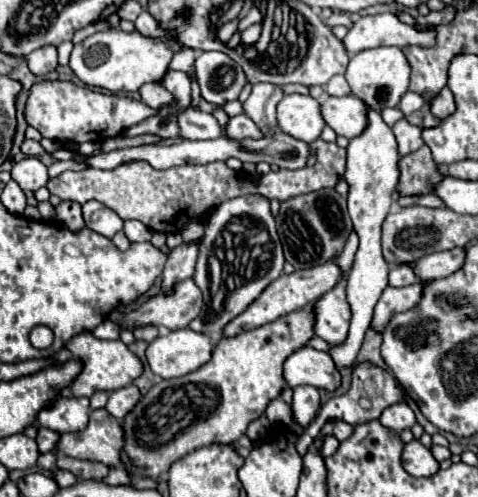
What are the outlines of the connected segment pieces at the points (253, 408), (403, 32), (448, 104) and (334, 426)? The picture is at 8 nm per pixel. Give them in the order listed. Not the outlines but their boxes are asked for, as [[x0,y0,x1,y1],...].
[[121,307,313,479],[343,13,435,53],[429,87,455,119],[321,421,353,441]]

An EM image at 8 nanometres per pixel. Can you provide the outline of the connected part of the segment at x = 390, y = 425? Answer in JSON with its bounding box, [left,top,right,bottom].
[379,403,415,433]

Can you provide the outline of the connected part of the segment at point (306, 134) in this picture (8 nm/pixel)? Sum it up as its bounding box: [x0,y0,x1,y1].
[277,95,325,141]

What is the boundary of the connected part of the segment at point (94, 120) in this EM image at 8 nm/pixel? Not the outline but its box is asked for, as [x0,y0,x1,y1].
[25,81,155,143]

